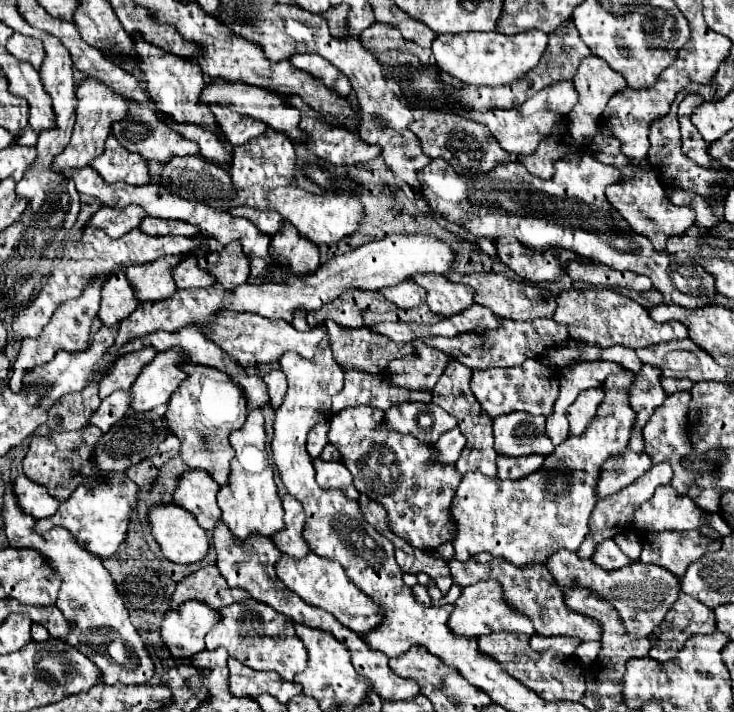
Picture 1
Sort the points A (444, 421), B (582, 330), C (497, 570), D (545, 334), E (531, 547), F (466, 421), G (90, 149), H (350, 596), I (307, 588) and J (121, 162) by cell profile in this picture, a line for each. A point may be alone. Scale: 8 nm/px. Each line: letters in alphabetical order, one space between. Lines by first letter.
A
B
C
D
E
F
G
H I
J

